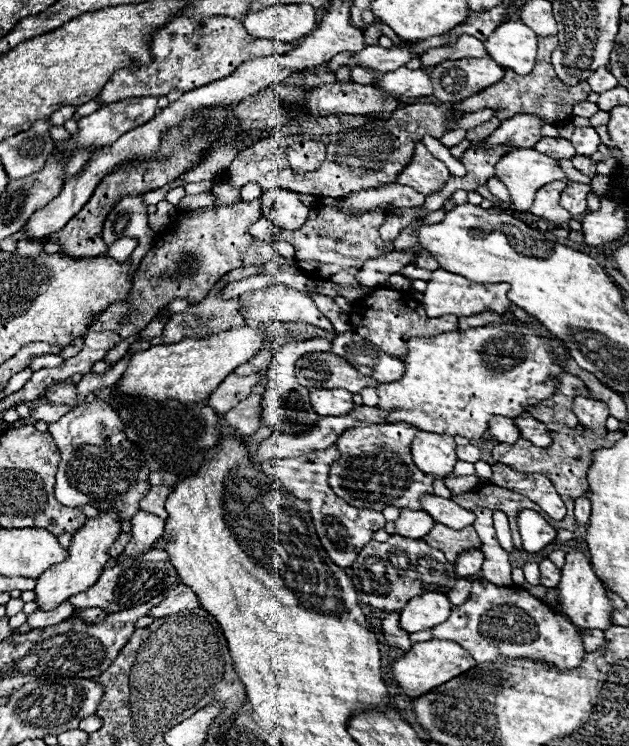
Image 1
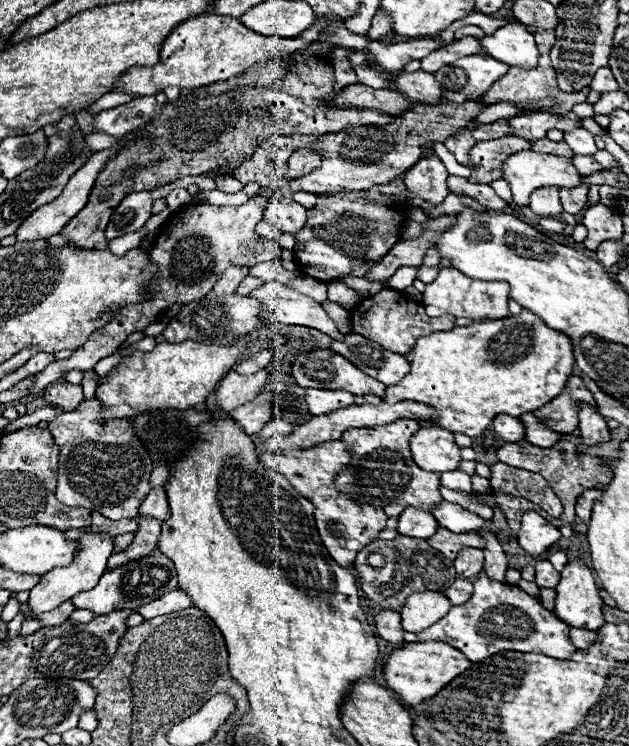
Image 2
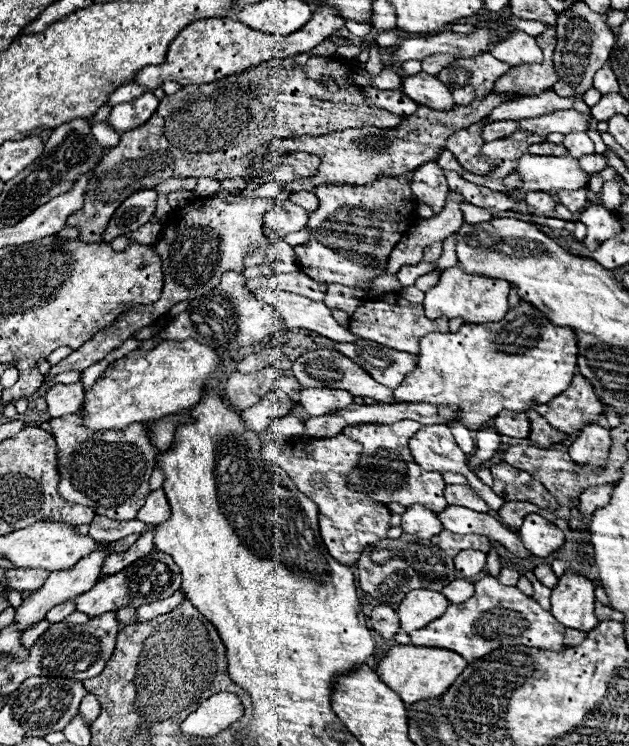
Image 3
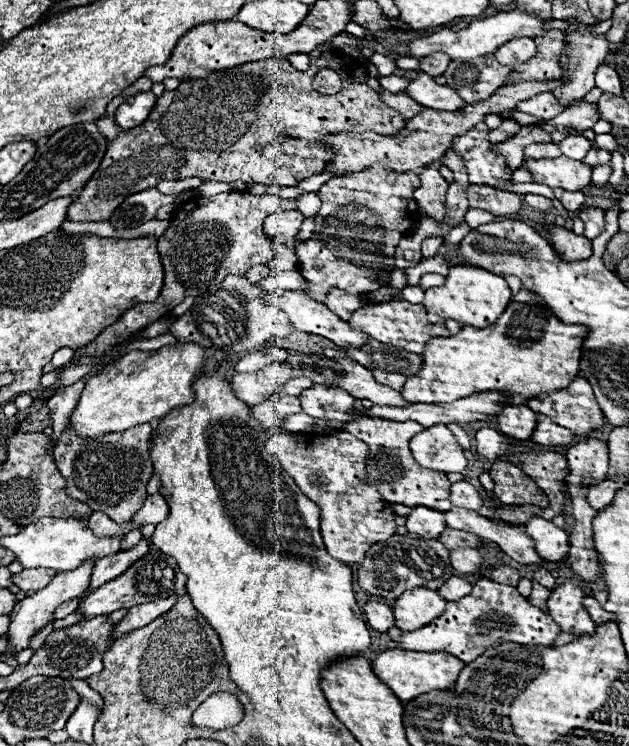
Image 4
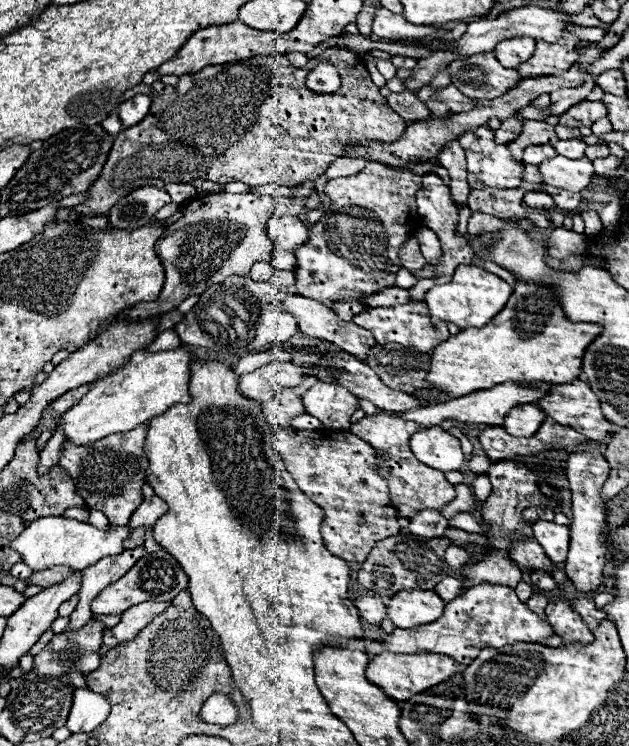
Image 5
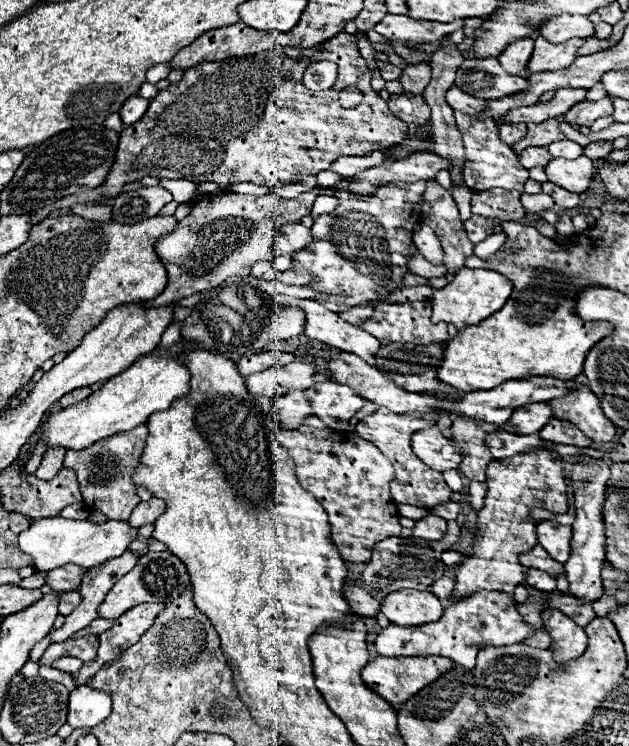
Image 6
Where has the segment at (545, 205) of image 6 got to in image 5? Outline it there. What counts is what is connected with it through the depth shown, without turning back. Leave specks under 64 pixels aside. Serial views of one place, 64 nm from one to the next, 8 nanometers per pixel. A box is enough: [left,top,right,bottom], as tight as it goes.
[524,192,554,210]

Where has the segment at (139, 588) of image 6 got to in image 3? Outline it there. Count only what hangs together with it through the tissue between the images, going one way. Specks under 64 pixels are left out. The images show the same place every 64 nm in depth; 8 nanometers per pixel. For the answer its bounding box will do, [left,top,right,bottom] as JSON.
[74,550,182,616]

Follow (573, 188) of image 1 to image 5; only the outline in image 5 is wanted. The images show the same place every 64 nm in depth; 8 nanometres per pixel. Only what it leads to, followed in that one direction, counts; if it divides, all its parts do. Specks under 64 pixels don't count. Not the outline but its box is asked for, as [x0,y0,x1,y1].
[546,186,580,210]

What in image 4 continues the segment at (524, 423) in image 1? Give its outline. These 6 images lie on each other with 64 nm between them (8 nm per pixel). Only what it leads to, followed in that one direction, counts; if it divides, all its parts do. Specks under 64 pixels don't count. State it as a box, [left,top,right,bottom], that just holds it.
[530,414,576,446]

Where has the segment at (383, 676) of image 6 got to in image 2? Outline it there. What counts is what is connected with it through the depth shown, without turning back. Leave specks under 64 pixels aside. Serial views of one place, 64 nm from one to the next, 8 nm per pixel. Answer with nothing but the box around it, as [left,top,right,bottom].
[384,642,472,704]

